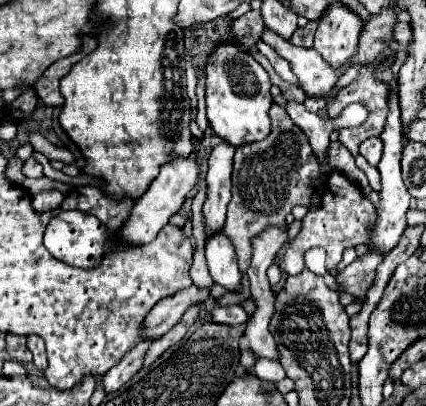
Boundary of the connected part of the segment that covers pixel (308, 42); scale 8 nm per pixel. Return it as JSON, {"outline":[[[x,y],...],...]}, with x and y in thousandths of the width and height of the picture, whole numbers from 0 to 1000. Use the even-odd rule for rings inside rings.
{"outline":[[[721,57],[711,71],[697,71],[683,91],[683,106],[697,116],[730,116],[735,111],[735,81],[739,81],[744,57]]]}

